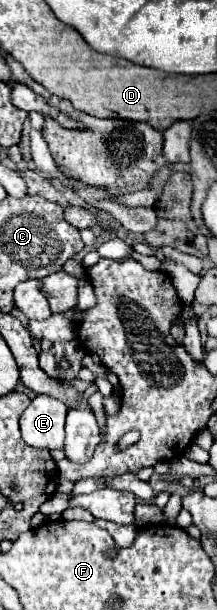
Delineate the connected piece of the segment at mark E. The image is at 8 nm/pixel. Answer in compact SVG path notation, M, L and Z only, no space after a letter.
M36 396L20 416L22 438L36 448L62 448L68 406L52 396Z

